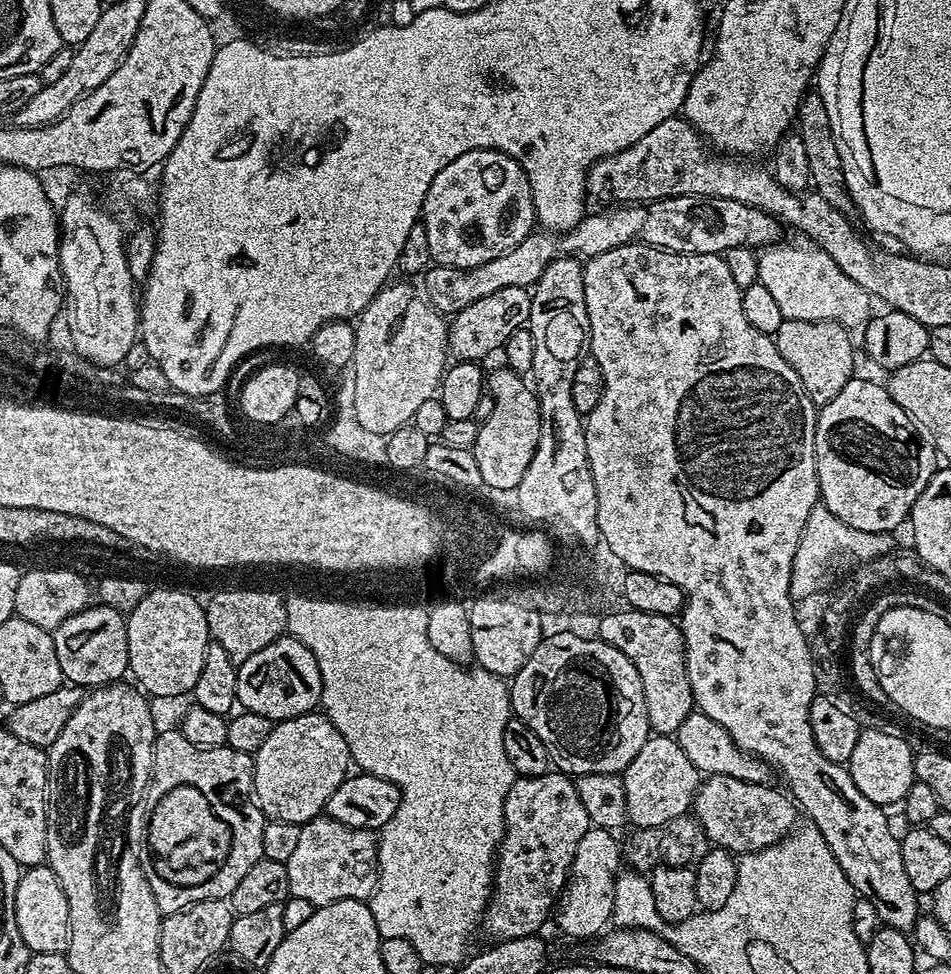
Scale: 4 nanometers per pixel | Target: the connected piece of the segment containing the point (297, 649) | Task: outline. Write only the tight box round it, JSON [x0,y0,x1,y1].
[236,634,322,722]

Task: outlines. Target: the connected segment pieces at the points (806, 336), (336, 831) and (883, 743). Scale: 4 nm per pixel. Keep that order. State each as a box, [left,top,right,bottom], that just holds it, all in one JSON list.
[[774,319,856,406],[287,814,378,908],[846,727,916,806]]

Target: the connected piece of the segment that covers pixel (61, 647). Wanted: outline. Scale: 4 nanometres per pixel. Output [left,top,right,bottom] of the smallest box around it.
[52,604,128,687]

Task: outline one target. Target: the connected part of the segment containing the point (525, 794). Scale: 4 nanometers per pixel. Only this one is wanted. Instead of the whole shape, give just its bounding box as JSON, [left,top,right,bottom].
[482,770,589,941]

